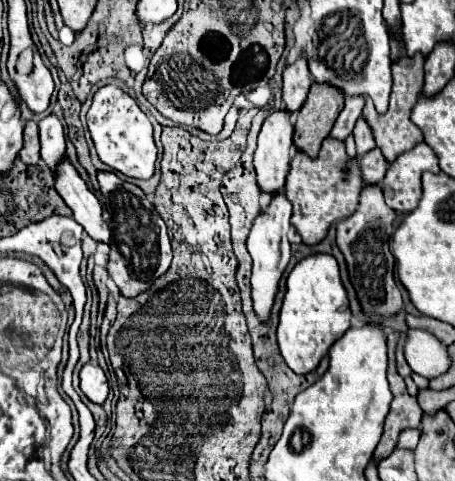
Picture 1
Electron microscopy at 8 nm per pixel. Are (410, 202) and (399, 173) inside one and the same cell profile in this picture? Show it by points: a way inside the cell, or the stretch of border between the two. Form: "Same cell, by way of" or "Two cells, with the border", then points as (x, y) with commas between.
Same cell, by way of (406, 187)

